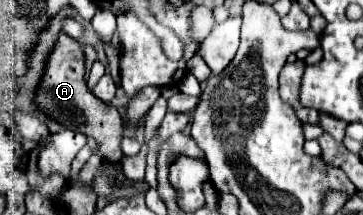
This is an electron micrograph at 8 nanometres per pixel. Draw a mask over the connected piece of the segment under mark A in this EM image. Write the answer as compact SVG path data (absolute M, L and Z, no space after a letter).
M67 34L59 36L59 42L49 58L43 84L37 90L37 102L51 118L57 118L65 128L71 128L71 130L77 130L85 136L95 138L101 148L101 156L105 160L117 164L123 158L123 152L121 152L123 122L121 122L119 110L107 102L99 102L95 98L95 94L87 88L83 48L79 42L75 42Z

